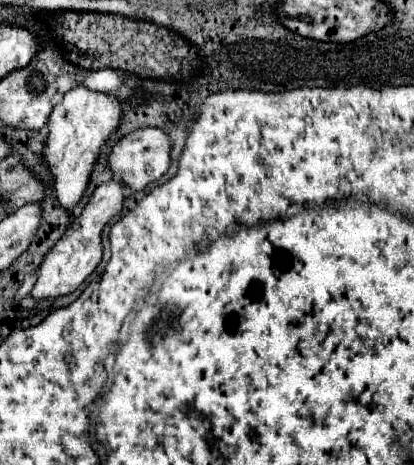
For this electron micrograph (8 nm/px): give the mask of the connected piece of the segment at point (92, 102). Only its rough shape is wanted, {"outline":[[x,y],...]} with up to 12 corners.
{"outline":[[85,86],[49,116],[43,156],[73,208],[123,108]]}

